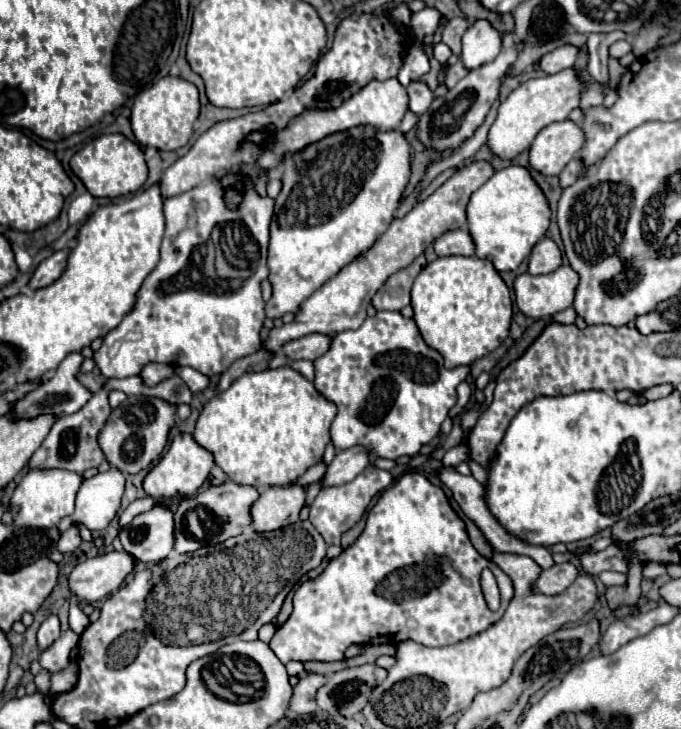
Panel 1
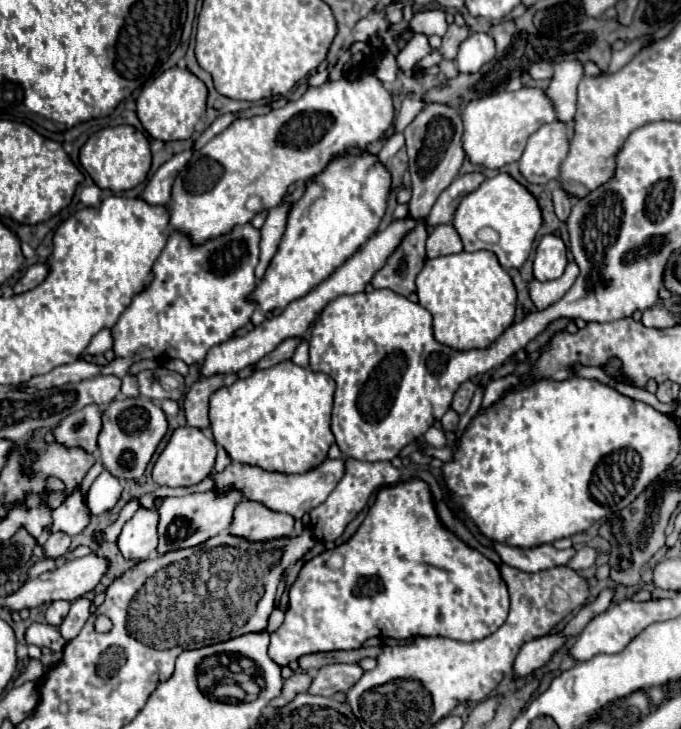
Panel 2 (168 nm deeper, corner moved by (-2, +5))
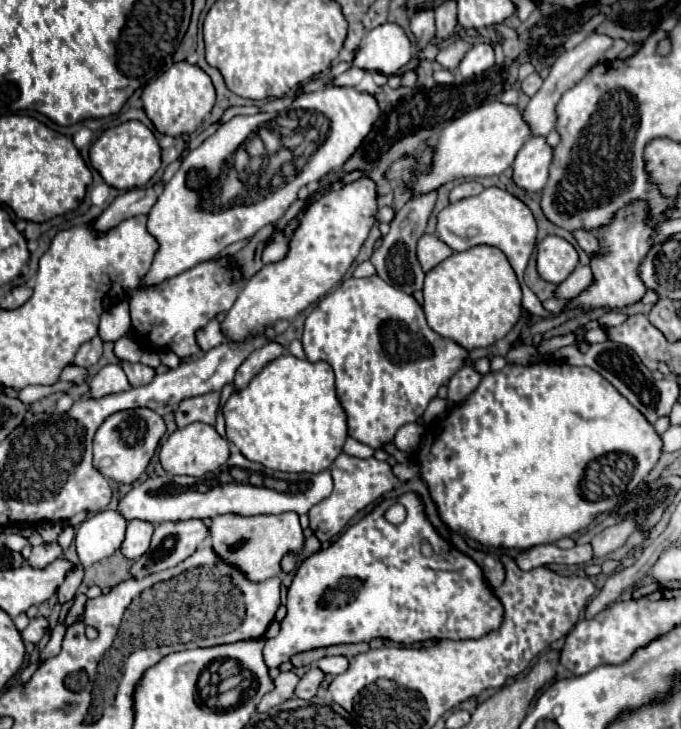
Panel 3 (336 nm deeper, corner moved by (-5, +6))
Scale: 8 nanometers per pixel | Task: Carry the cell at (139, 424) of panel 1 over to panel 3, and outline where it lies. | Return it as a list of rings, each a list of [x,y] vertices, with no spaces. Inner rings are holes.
[[[129,409],[113,413],[97,429],[93,441],[93,467],[113,483],[131,485],[143,475],[163,433],[165,433],[163,417],[151,409]]]

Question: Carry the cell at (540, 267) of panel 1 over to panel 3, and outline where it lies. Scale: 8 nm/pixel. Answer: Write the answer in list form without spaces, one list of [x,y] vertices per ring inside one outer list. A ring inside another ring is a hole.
[[[545,237],[537,245],[537,269],[539,275],[549,283],[563,283],[571,271],[579,265],[579,255],[575,247],[563,237]]]

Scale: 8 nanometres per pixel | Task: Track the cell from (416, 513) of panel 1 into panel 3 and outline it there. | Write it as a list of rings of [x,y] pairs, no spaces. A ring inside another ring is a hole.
[[[415,493],[381,501],[359,523],[351,525],[329,549],[307,557],[293,577],[285,605],[287,615],[281,621],[279,635],[275,639],[267,639],[263,647],[263,659],[267,667],[279,667],[295,653],[339,643],[369,643],[375,637],[401,645],[413,645],[427,639],[479,639],[497,629],[503,621],[503,607],[491,595],[481,567],[437,535],[423,513],[421,499]],[[393,503],[401,503],[407,509],[407,517],[399,525],[393,525],[385,519],[385,511]],[[425,539],[433,545],[431,557],[421,555],[421,543]]]

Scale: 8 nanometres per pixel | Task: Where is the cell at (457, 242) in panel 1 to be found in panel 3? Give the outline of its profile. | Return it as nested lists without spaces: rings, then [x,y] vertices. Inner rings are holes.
[[[423,235],[417,243],[417,259],[423,271],[431,271],[435,265],[439,265],[449,255],[453,255],[453,251],[443,241],[439,241],[435,235]]]

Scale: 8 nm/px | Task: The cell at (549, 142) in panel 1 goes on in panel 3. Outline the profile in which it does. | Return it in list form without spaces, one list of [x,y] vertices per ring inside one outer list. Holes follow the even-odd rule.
[[[531,137],[517,153],[517,159],[513,161],[511,177],[515,185],[529,193],[541,191],[547,183],[551,157],[553,149],[545,143],[545,137]]]

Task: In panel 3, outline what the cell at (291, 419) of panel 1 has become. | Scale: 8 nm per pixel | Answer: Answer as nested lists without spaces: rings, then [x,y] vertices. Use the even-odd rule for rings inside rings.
[[[283,353],[281,357],[267,363],[245,389],[233,393],[223,407],[223,415],[227,439],[235,443],[249,461],[277,471],[321,473],[331,467],[347,439],[347,415],[335,391],[333,369],[325,361],[311,363],[307,359],[297,359],[291,353]]]

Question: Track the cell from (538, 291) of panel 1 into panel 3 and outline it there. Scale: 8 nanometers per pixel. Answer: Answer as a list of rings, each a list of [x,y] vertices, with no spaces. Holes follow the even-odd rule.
[[[579,265],[559,287],[557,287],[557,297],[559,299],[573,299],[581,291],[585,291],[593,283],[593,271],[589,265]]]

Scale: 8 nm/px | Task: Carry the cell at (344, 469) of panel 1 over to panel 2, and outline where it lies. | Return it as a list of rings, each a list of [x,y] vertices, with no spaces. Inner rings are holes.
[[[328,458],[320,466],[308,470],[308,472],[302,472],[302,474],[262,472],[260,468],[250,468],[246,464],[232,462],[230,466],[226,466],[224,472],[216,474],[216,490],[224,492],[230,486],[236,486],[250,500],[260,500],[260,502],[264,502],[268,508],[272,508],[276,512],[286,512],[286,514],[290,514],[294,518],[302,518],[304,512],[310,512],[312,508],[316,508],[318,504],[322,504],[328,498],[328,494],[336,488],[338,480],[342,480],[344,474],[346,474],[344,458],[334,458],[334,460]]]

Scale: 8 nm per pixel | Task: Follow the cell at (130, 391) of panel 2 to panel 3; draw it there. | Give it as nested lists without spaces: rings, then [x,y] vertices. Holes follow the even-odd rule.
[[[123,361],[121,363],[131,387],[141,387],[141,385],[147,385],[157,373],[153,367],[147,367],[143,363],[129,363],[129,361]]]

